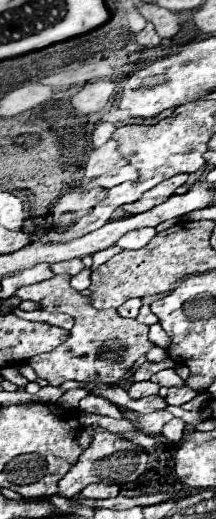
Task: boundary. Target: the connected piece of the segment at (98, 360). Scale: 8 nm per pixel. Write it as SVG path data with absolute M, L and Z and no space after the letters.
M68 274L52 276L44 282L22 286L20 288L22 300L34 300L42 304L44 310L50 312L66 312L74 316L74 328L64 344L54 348L52 352L38 354L30 358L30 366L38 374L38 378L48 380L50 386L60 386L64 380L76 382L108 382L116 384L122 382L132 366L146 356L154 344L148 340L148 326L140 324L138 320L130 320L120 316L116 310L96 310L86 302L86 296L76 292L70 286Z

